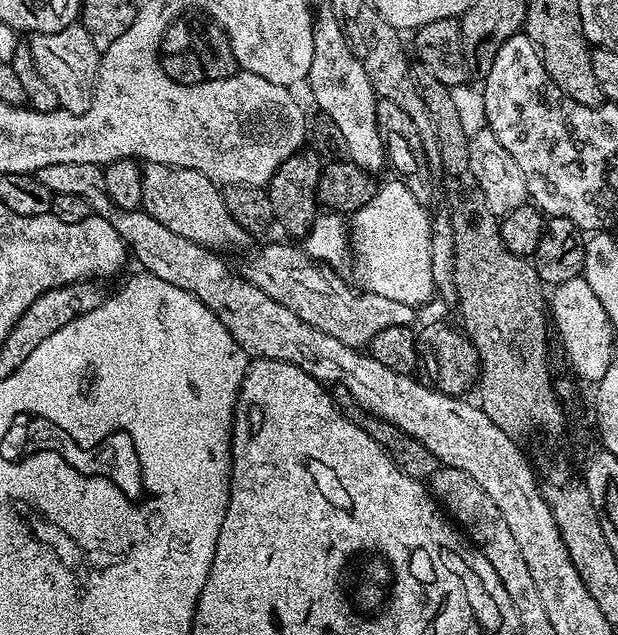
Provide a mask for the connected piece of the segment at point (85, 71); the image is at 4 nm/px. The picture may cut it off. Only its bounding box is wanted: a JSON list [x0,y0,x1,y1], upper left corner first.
[28,22,102,113]

